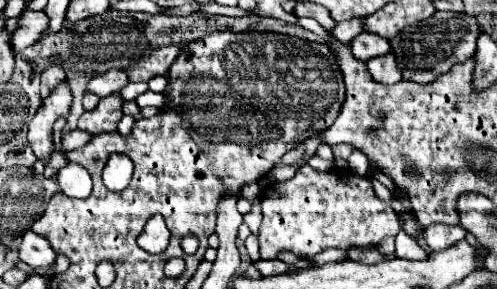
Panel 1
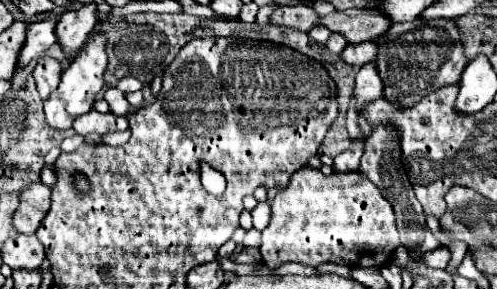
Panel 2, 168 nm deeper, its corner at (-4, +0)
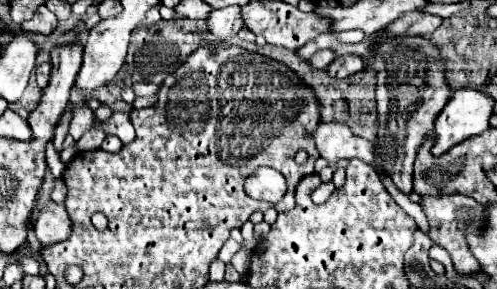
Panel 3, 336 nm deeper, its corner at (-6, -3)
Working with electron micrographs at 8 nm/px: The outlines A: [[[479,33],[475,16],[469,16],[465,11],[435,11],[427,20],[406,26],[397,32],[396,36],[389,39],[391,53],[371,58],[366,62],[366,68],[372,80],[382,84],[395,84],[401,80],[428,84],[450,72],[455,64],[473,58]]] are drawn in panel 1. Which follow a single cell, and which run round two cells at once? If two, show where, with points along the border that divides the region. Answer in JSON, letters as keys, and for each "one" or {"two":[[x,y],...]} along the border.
{"A":{"two":[[390,53],[396,60],[401,79]]}}

